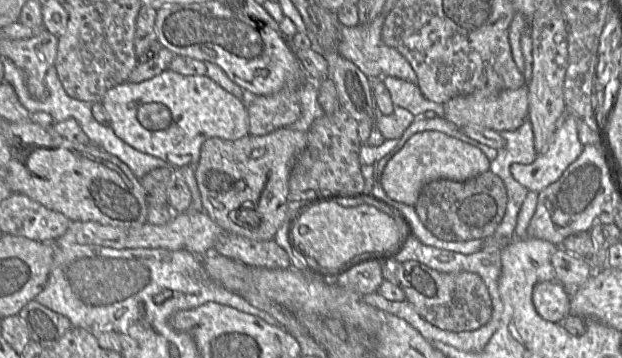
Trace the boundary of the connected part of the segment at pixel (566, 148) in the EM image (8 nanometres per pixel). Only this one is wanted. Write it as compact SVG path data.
M565 113L561 127L546 153L537 154L531 164L514 163L510 167L512 176L529 191L539 193L557 181L566 168L582 153L575 115Z

